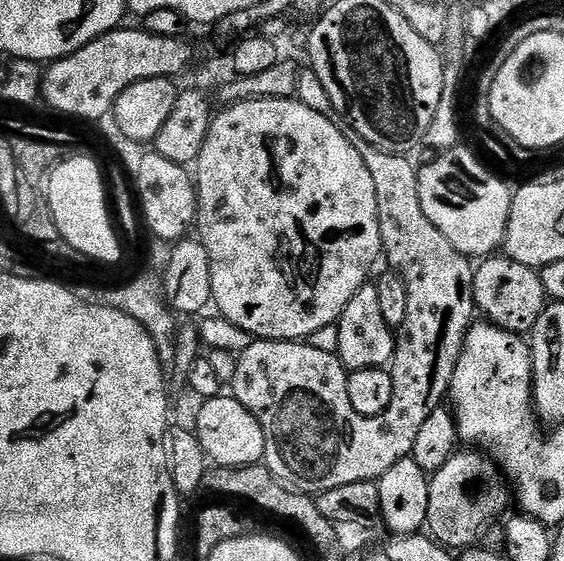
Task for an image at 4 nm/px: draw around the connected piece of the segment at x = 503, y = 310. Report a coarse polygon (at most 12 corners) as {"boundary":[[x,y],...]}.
{"boundary":[[503,254],[472,278],[489,324],[531,333],[546,303],[539,271]]}

